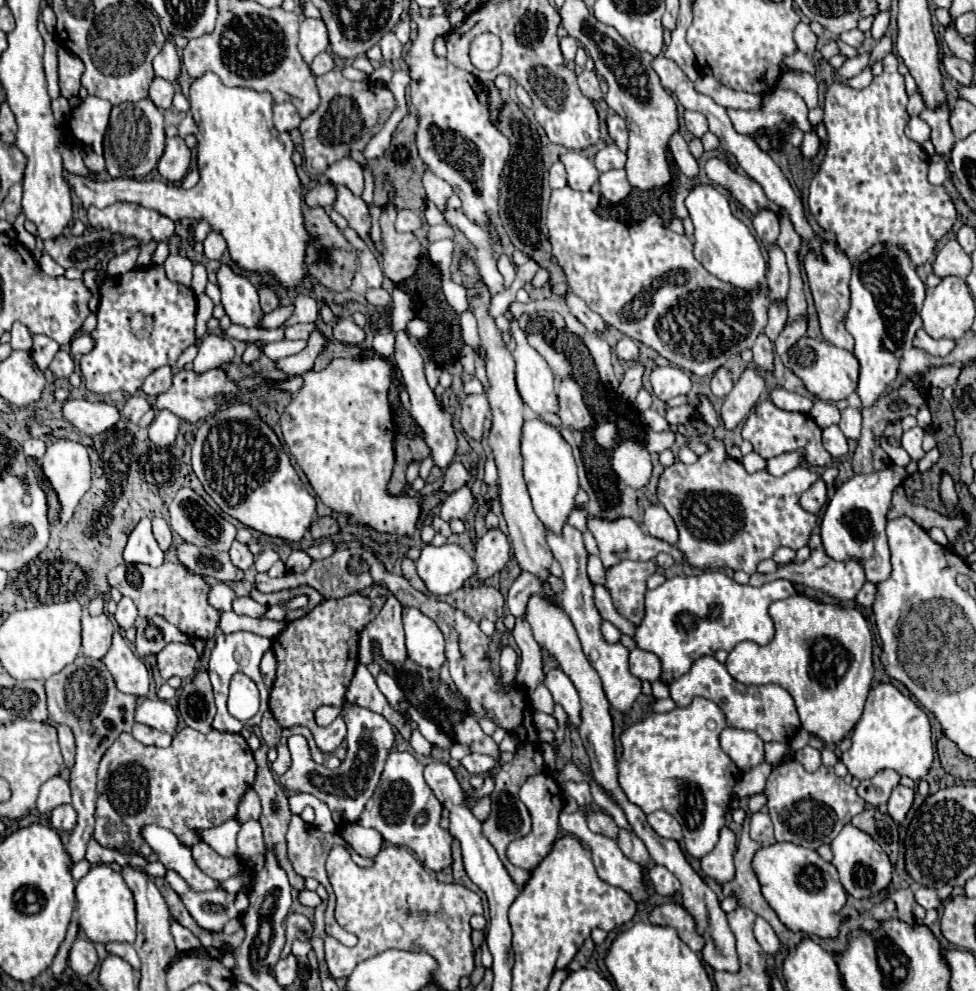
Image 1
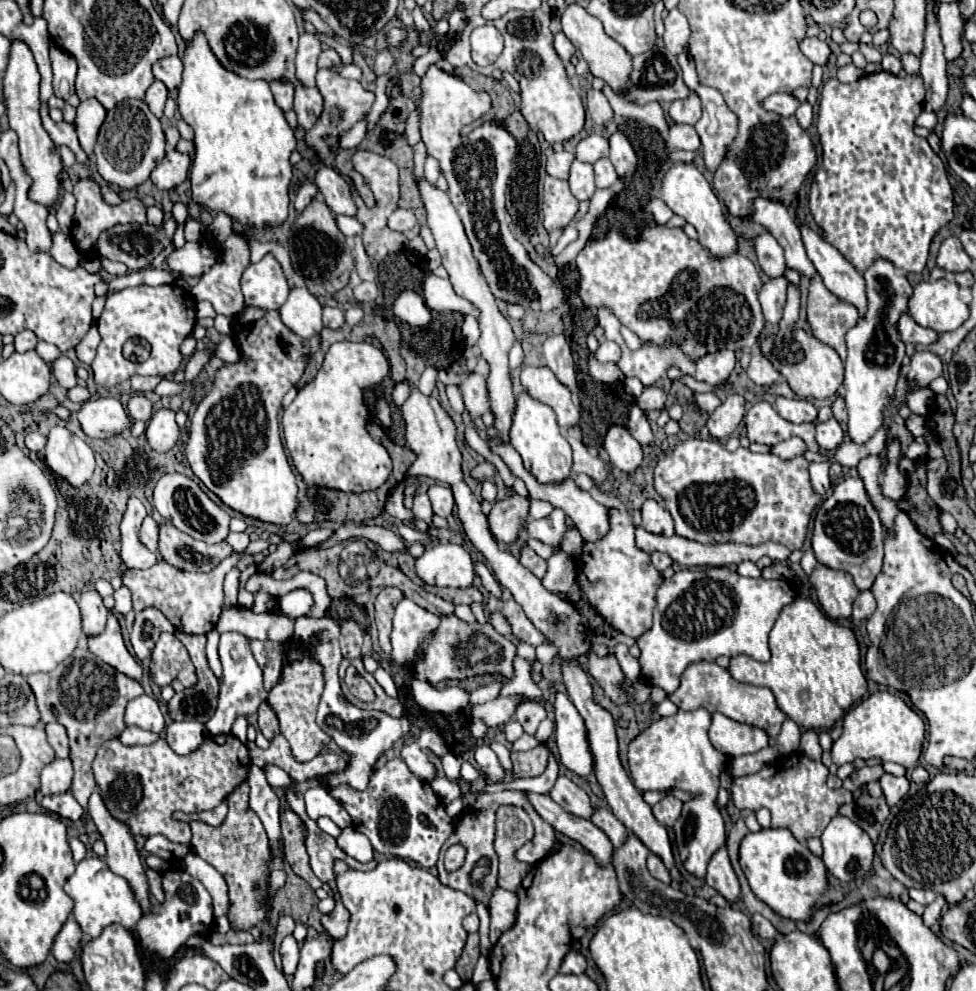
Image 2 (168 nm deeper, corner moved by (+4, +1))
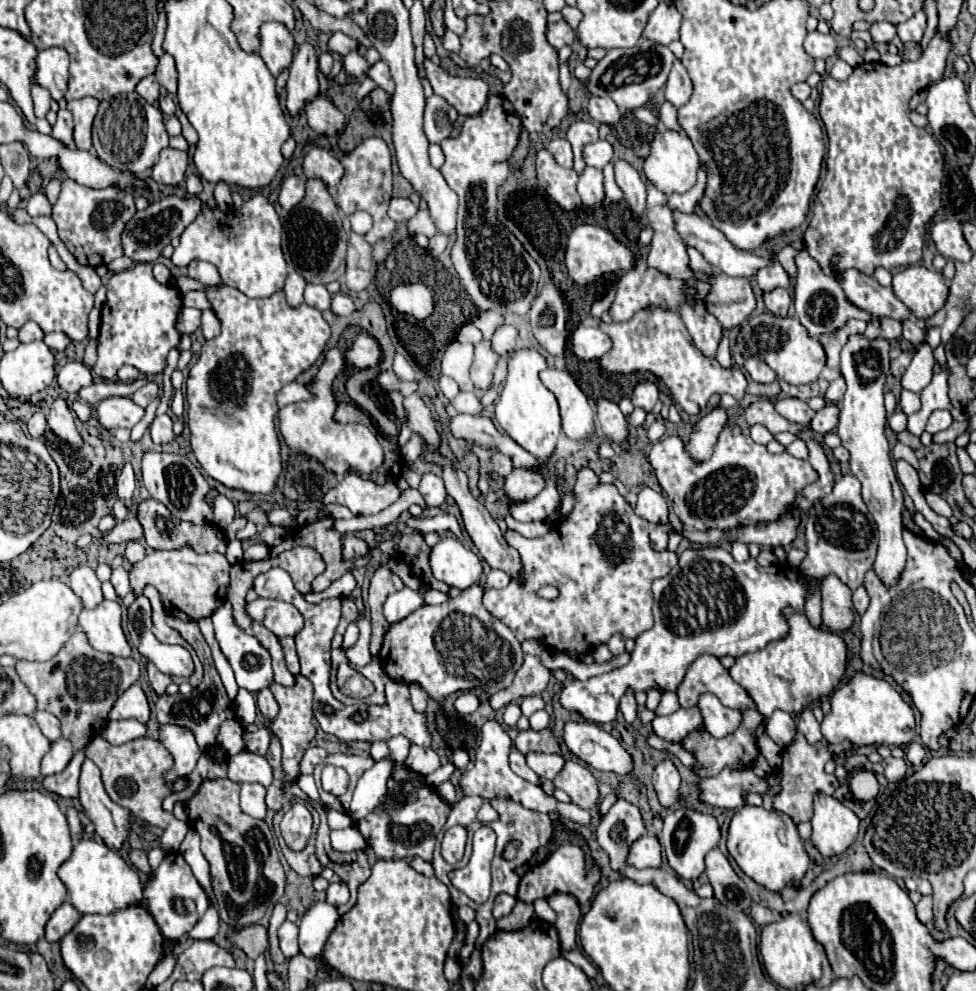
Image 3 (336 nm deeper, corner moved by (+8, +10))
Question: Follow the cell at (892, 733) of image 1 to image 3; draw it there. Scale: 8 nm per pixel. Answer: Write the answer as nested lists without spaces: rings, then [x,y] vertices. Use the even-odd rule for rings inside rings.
[[[856,673],[856,677],[850,683],[840,685],[834,691],[830,703],[832,711],[822,721],[822,735],[828,743],[850,741],[854,747],[864,747],[864,745],[902,747],[914,739],[916,717],[912,707],[884,679]]]

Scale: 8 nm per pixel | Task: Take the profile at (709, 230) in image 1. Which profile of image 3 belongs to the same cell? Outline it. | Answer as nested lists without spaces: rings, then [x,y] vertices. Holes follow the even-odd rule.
[[[664,129],[664,131],[654,135],[654,139],[650,141],[650,149],[652,151],[644,163],[644,173],[654,183],[656,189],[670,195],[674,191],[686,193],[696,185],[696,171],[700,167],[700,159],[698,159],[698,153],[696,153],[696,149],[686,133],[676,133],[676,131]]]

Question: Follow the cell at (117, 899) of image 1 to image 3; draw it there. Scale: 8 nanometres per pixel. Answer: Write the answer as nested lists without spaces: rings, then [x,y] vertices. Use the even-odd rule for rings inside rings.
[[[82,839],[74,847],[72,857],[60,865],[58,877],[68,889],[70,903],[82,915],[88,913],[108,915],[118,909],[140,903],[142,897],[142,883],[138,873],[130,865],[126,865],[126,861],[116,851],[108,849],[104,843],[98,843],[94,839]]]

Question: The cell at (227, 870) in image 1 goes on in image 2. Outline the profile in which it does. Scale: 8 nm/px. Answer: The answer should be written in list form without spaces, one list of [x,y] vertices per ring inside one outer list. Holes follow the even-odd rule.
[[[242,782],[230,796],[228,796],[228,816],[220,826],[208,826],[200,820],[190,822],[192,828],[192,848],[198,856],[202,856],[206,862],[210,862],[226,880],[228,892],[230,892],[230,910],[228,910],[228,920],[234,930],[250,930],[254,926],[260,926],[266,918],[266,904],[264,900],[268,898],[268,862],[270,862],[270,842],[266,838],[264,826],[260,818],[250,810],[248,806],[248,782]]]

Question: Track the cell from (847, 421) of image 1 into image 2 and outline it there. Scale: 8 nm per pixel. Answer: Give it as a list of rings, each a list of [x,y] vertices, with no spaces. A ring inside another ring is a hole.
[[[836,396],[836,400],[832,402],[832,412],[834,412],[834,418],[840,424],[846,422],[846,404],[844,404],[844,398],[842,396]]]

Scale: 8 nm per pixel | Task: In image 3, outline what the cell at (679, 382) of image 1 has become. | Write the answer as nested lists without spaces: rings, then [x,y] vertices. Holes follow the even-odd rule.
[[[650,381],[638,383],[630,399],[632,399],[634,407],[642,407],[644,411],[650,411],[658,401],[658,387],[654,383],[650,383]]]

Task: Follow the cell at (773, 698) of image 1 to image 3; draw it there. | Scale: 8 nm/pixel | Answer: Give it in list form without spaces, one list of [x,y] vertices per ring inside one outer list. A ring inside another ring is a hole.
[[[700,655],[686,671],[684,681],[678,687],[678,699],[682,707],[694,707],[704,693],[716,695],[726,707],[744,711],[756,709],[756,703],[744,687],[740,687],[728,673],[728,669],[714,655]]]

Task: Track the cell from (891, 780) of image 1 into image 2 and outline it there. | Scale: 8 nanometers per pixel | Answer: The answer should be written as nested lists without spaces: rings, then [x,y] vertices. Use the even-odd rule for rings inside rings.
[[[864,766],[864,768],[856,770],[852,778],[854,778],[854,784],[856,784],[858,788],[862,788],[862,786],[866,786],[868,782],[878,780],[882,774],[884,774],[882,766]]]

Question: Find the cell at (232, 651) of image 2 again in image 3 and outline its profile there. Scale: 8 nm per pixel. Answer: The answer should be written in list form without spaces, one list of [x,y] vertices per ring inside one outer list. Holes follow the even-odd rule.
[[[222,603],[220,609],[216,609],[212,613],[212,623],[214,623],[214,631],[216,631],[216,641],[222,649],[222,653],[226,655],[228,663],[232,665],[234,673],[236,673],[236,683],[242,689],[248,689],[250,693],[258,693],[262,689],[266,689],[274,679],[272,679],[272,667],[270,667],[270,655],[268,651],[256,641],[256,637],[246,635],[242,629],[236,627],[234,619],[232,619],[232,607],[230,603]]]

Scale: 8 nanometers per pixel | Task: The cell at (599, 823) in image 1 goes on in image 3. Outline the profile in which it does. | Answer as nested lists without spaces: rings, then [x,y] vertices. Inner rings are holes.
[[[530,753],[530,755],[526,755],[526,761],[528,761],[528,767],[536,775],[540,775],[540,777],[544,777],[548,781],[554,781],[560,775],[560,771],[564,769],[564,759],[560,755]]]

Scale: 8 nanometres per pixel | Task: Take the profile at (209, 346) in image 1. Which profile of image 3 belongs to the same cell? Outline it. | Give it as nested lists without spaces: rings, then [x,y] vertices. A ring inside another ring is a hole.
[[[139,378],[132,384],[122,382],[93,383],[91,386],[80,389],[78,395],[80,395],[83,400],[90,401],[90,403],[98,403],[98,401],[102,401],[111,396],[128,397],[148,382],[147,378]]]

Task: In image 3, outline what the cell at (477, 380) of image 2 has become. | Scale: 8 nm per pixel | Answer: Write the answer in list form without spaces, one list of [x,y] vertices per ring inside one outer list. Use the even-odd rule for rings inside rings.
[[[480,341],[476,345],[474,363],[472,363],[472,369],[470,369],[470,377],[472,377],[472,383],[474,383],[476,389],[486,391],[494,385],[492,373],[494,373],[496,361],[498,361],[498,355],[490,349],[490,341]]]

